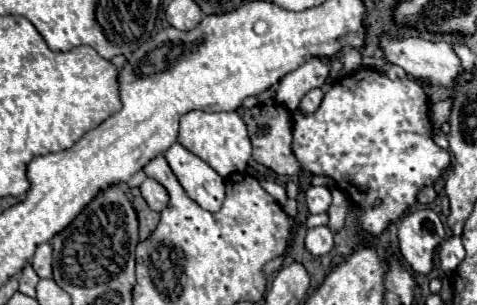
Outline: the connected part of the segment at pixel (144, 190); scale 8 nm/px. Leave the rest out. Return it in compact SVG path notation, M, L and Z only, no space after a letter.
M147 178L143 184L141 184L141 196L147 200L149 208L151 210L157 210L161 212L163 206L167 206L169 198L167 198L167 190L163 190L163 186L151 178Z

